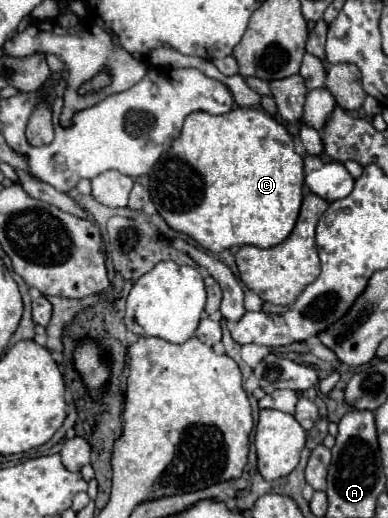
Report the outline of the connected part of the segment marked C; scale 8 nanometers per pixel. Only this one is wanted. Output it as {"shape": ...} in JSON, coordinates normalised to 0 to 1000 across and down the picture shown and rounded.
{"shape":[[[606,208],[585,220],[570,224],[549,224],[534,216],[492,216],[477,228],[472,251],[461,259],[461,266],[446,274],[446,282],[410,305],[410,313],[394,320],[394,328],[384,332],[384,371],[389,371],[389,386],[405,402],[405,409],[415,413],[415,421],[436,432],[441,444],[482,452],[487,459],[497,459],[513,475],[523,475],[528,483],[564,490],[595,475],[668,475],[668,479],[698,479],[724,471],[755,444],[765,417],[771,417],[771,402],[776,402],[776,386],[781,386],[781,351],[786,351],[786,332],[781,332],[781,305],[760,293],[755,270],[745,263],[745,255],[735,251],[729,239],[719,239],[709,228],[698,228],[693,220],[683,220],[673,208]]]}

